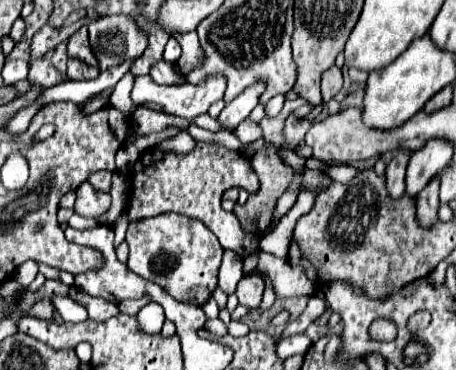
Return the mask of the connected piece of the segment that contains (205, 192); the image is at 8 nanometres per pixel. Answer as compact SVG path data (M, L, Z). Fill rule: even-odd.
M199 140L195 148L185 156L175 152L161 152L161 158L151 158L149 154L153 152L155 150L147 150L137 160L139 166L135 164L131 170L129 200L125 210L129 224L137 222L141 212L145 212L145 218L177 212L201 220L217 236L223 250L233 250L239 256L247 256L259 250L259 238L247 238L237 216L221 208L221 194L229 188L243 188L249 194L259 190L259 178L253 174L249 158L221 144L205 144Z

